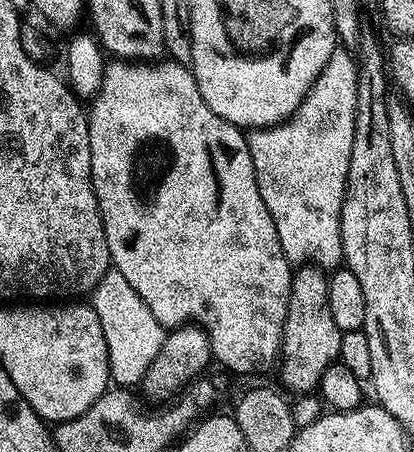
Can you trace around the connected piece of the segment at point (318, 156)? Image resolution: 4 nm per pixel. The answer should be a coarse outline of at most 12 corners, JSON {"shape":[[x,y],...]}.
{"shape":[[359,65],[246,137],[291,265],[343,263]]}

